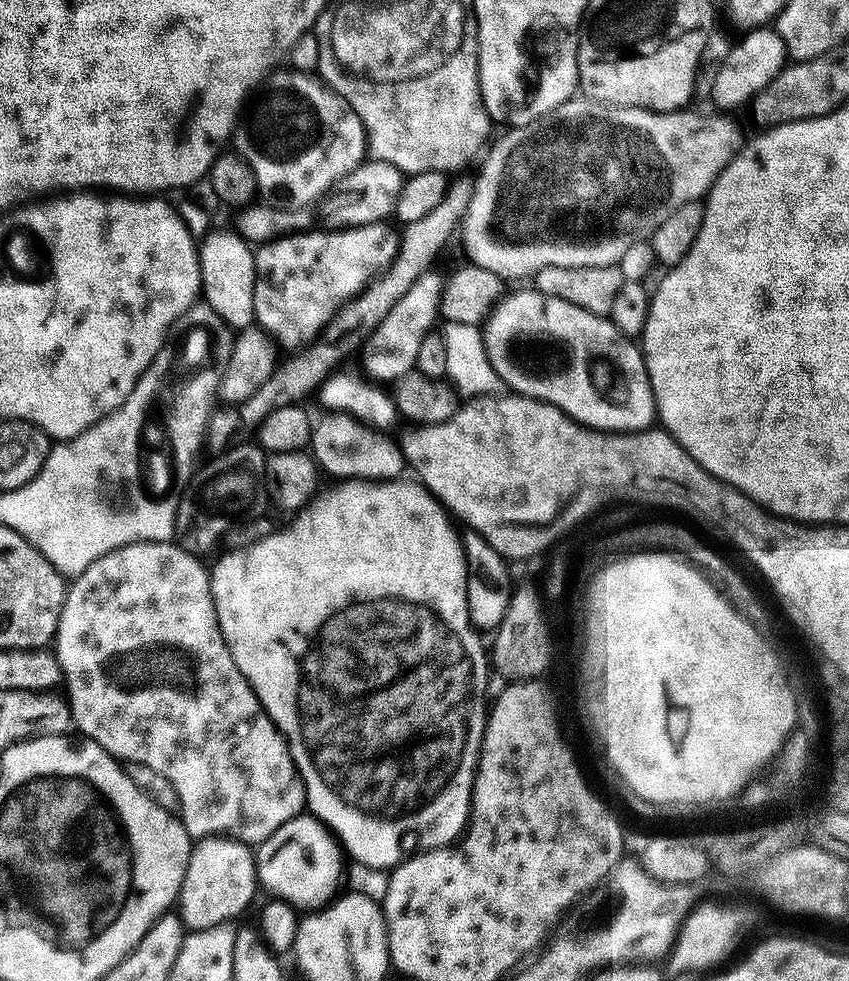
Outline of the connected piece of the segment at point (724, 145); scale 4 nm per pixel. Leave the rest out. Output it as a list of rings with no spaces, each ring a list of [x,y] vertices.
[[[573,98],[558,106],[550,114],[538,118],[520,128],[509,127],[505,136],[500,136],[491,141],[486,155],[483,157],[484,165],[480,168],[476,180],[472,184],[472,197],[470,206],[464,215],[462,232],[470,240],[471,263],[482,270],[490,270],[490,274],[498,274],[505,282],[511,280],[524,280],[535,277],[538,270],[546,266],[610,266],[619,265],[622,254],[626,254],[629,246],[634,242],[648,240],[652,232],[678,206],[695,200],[703,201],[712,188],[712,184],[726,170],[726,166],[736,157],[742,147],[742,139],[736,130],[735,124],[727,120],[727,115],[717,114],[702,117],[695,110],[681,110],[679,112],[651,112],[645,108],[615,108],[609,104],[599,104],[597,100],[587,98]]]

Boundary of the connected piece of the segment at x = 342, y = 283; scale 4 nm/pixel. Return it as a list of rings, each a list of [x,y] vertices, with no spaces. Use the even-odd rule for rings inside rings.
[[[381,222],[379,224],[367,224],[366,226],[358,226],[357,228],[342,228],[339,230],[323,230],[324,232],[300,232],[297,236],[293,234],[285,234],[275,240],[269,240],[267,244],[259,245],[255,249],[256,253],[256,285],[254,286],[254,310],[256,311],[255,323],[259,325],[261,329],[277,345],[279,343],[284,348],[298,348],[296,350],[303,349],[305,346],[311,345],[313,341],[317,339],[316,335],[335,318],[336,312],[338,313],[343,309],[344,305],[350,300],[355,300],[369,284],[372,283],[378,276],[388,271],[393,261],[396,259],[396,255],[400,253],[400,240],[401,233],[395,232],[391,228],[391,223]]]

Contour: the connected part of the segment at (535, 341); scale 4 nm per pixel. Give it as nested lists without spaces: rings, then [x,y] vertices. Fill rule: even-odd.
[[[529,290],[507,295],[483,325],[482,331],[488,357],[500,375],[501,385],[508,387],[509,384],[515,395],[552,404],[577,424],[595,428],[597,432],[635,434],[653,427],[657,419],[656,399],[652,396],[643,351],[637,345],[635,348],[632,345],[635,343],[622,335],[609,317],[590,314],[590,310],[562,302],[562,298],[550,298]]]

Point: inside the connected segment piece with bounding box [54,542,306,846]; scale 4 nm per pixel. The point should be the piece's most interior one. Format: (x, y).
(150, 678)

